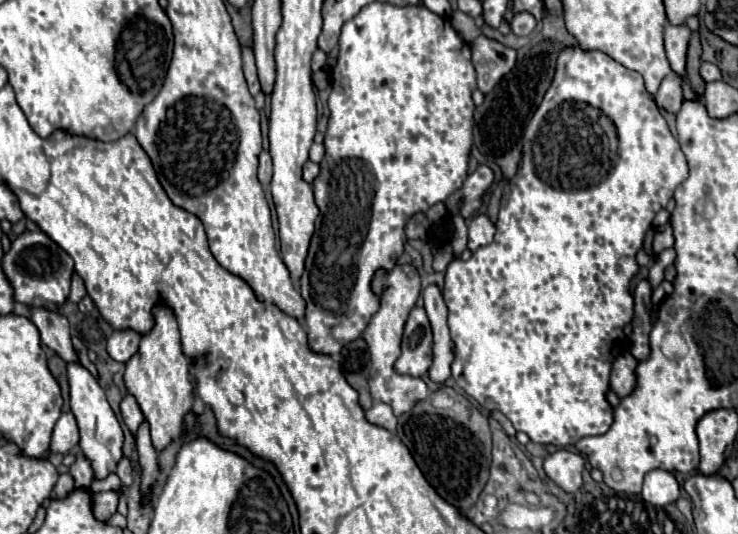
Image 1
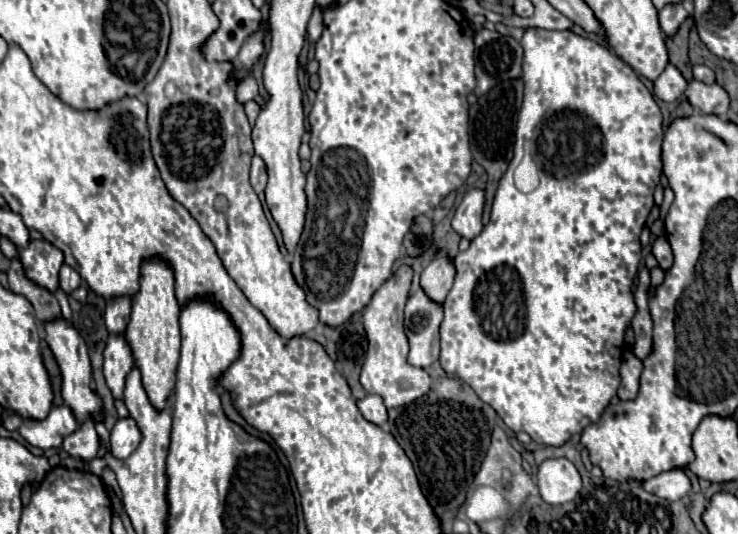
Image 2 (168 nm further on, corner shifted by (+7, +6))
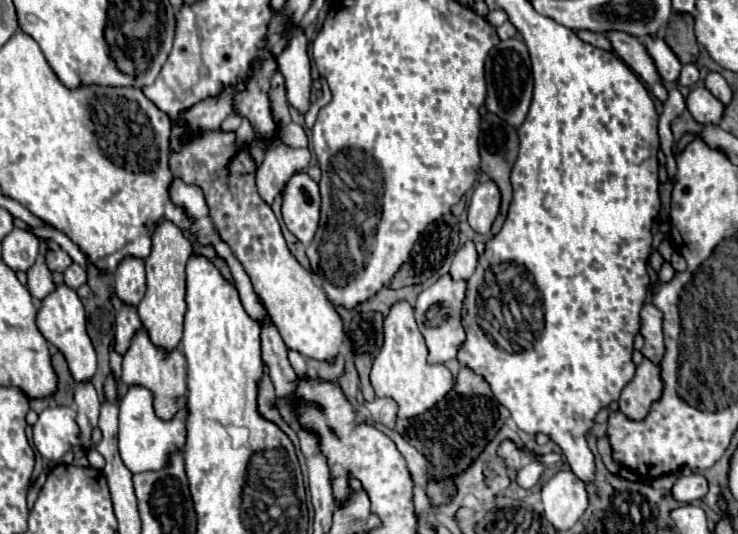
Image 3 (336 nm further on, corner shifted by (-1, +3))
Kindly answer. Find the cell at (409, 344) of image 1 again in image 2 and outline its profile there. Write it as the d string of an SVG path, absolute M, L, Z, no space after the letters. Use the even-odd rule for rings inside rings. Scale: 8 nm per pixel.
M424 289L410 295L406 303L406 335L410 341L408 363L428 367L440 357L438 329L442 323L442 305L428 299Z

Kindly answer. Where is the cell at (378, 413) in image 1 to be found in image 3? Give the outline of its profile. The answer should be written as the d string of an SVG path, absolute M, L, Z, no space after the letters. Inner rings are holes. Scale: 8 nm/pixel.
M376 398L374 402L366 402L366 408L370 410L374 422L384 424L386 428L394 428L398 406L392 402L392 398Z

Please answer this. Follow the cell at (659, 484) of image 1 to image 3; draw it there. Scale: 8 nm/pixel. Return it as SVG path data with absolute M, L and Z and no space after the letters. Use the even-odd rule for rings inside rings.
M700 474L682 476L672 486L672 498L676 502L682 502L682 504L690 504L694 500L700 500L706 492L708 492L708 482Z

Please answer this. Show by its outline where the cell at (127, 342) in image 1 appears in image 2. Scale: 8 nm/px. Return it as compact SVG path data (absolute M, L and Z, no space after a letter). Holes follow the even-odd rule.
M128 295L108 299L104 319L106 319L106 327L110 333L124 333L126 331L126 325L130 319L130 305L132 305L132 299Z

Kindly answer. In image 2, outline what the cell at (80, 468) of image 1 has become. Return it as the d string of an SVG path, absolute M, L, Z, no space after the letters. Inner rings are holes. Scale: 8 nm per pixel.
M86 419L78 425L78 429L64 439L64 451L76 459L90 461L98 453L98 433L94 429L94 421Z

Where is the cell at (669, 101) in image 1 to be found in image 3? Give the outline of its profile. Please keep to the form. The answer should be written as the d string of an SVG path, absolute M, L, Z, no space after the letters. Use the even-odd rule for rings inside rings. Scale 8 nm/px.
M684 64L682 72L678 76L678 84L680 86L694 86L698 82L698 68L694 64Z

